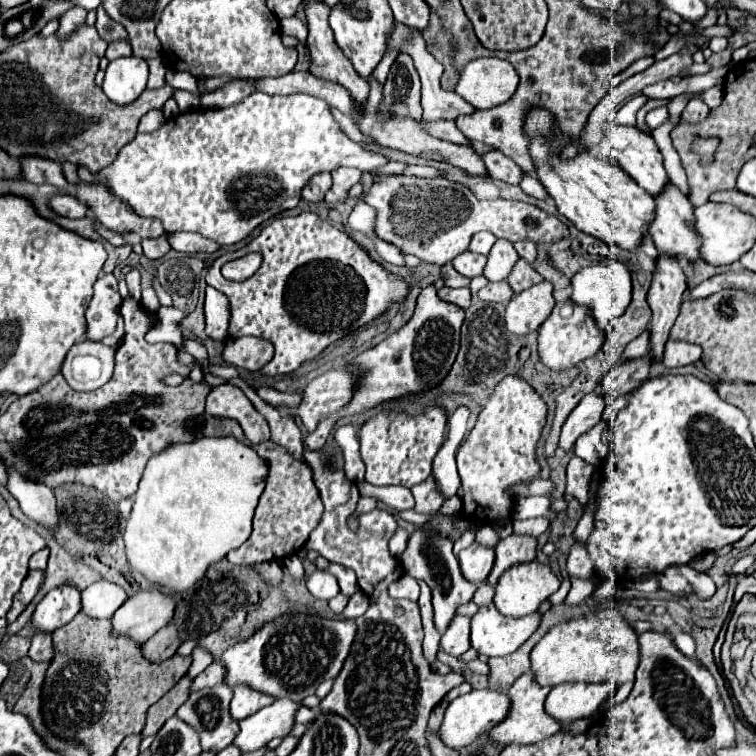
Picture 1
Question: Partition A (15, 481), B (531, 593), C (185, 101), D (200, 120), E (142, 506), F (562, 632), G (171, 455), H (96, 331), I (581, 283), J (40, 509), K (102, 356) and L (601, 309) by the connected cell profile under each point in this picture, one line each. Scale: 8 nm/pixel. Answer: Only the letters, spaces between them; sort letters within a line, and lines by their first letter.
A J
B
C
D
E G
F
H
I L
K

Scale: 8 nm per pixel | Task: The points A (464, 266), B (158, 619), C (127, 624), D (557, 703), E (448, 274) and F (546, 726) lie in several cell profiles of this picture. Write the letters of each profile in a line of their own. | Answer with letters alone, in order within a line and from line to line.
A
B C
D
E
F

